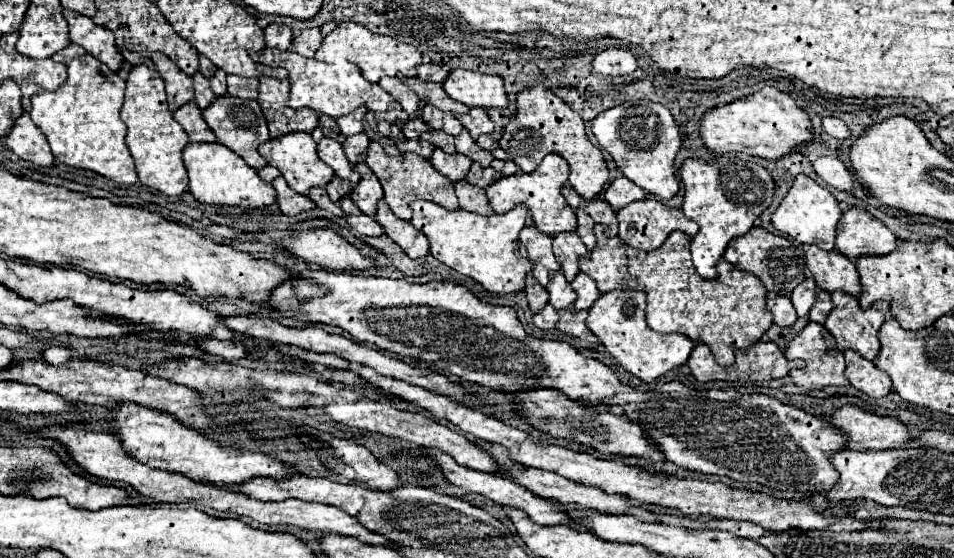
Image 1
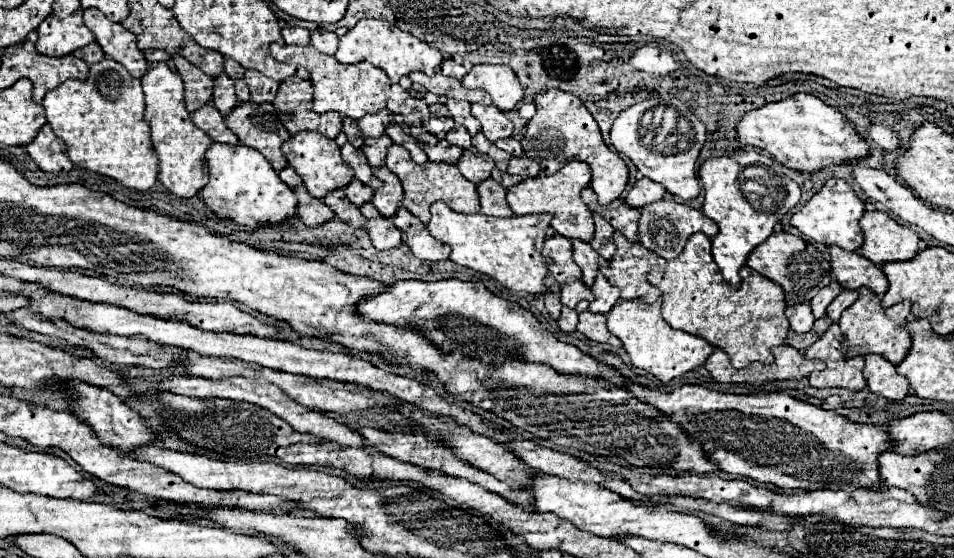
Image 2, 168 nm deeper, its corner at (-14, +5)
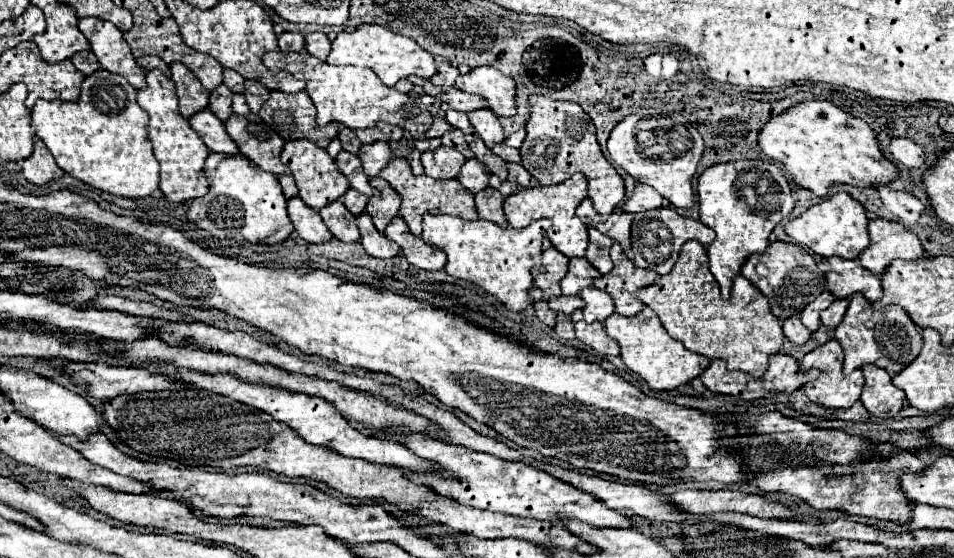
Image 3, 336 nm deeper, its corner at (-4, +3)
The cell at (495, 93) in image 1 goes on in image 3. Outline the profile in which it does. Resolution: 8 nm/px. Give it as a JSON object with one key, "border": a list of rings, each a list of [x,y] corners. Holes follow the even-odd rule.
{"border":[[[475,68],[455,80],[455,88],[479,94],[497,116],[515,116],[515,82],[495,68]]]}

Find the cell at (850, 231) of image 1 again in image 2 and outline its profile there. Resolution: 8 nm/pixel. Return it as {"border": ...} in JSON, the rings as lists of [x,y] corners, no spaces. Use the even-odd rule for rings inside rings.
{"border":[[[865,212],[859,226],[863,232],[861,254],[879,266],[895,260],[911,260],[921,248],[919,236],[885,212]]]}

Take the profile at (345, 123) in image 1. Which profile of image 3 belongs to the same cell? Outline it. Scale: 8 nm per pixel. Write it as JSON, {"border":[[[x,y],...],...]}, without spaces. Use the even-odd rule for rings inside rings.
{"border":[[[379,122],[377,126],[371,126],[369,130],[357,130],[357,138],[363,144],[373,144],[373,142],[389,142],[389,140],[401,140],[403,130],[399,126],[391,126],[387,122]]]}

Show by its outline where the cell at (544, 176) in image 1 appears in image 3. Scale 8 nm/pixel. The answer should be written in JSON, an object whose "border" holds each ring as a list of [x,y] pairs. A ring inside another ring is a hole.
{"border":[[[575,174],[573,178],[569,178],[557,186],[537,186],[537,188],[527,188],[513,196],[507,196],[503,208],[505,208],[509,226],[513,226],[517,230],[527,228],[533,220],[549,218],[553,224],[549,228],[547,238],[553,242],[553,246],[567,258],[583,258],[585,250],[587,250],[587,240],[589,240],[587,226],[575,214],[575,208],[583,202],[583,198],[587,198],[587,182],[585,182],[583,174]]]}

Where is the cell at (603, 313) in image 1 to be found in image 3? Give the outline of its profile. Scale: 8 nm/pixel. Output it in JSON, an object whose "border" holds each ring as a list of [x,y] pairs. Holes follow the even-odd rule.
{"border":[[[645,308],[639,316],[633,318],[615,312],[605,320],[605,330],[611,338],[619,342],[625,366],[631,372],[639,374],[653,390],[675,390],[681,384],[687,384],[689,380],[701,376],[705,366],[711,364],[709,358],[687,350],[683,342],[671,338],[651,308]]]}

